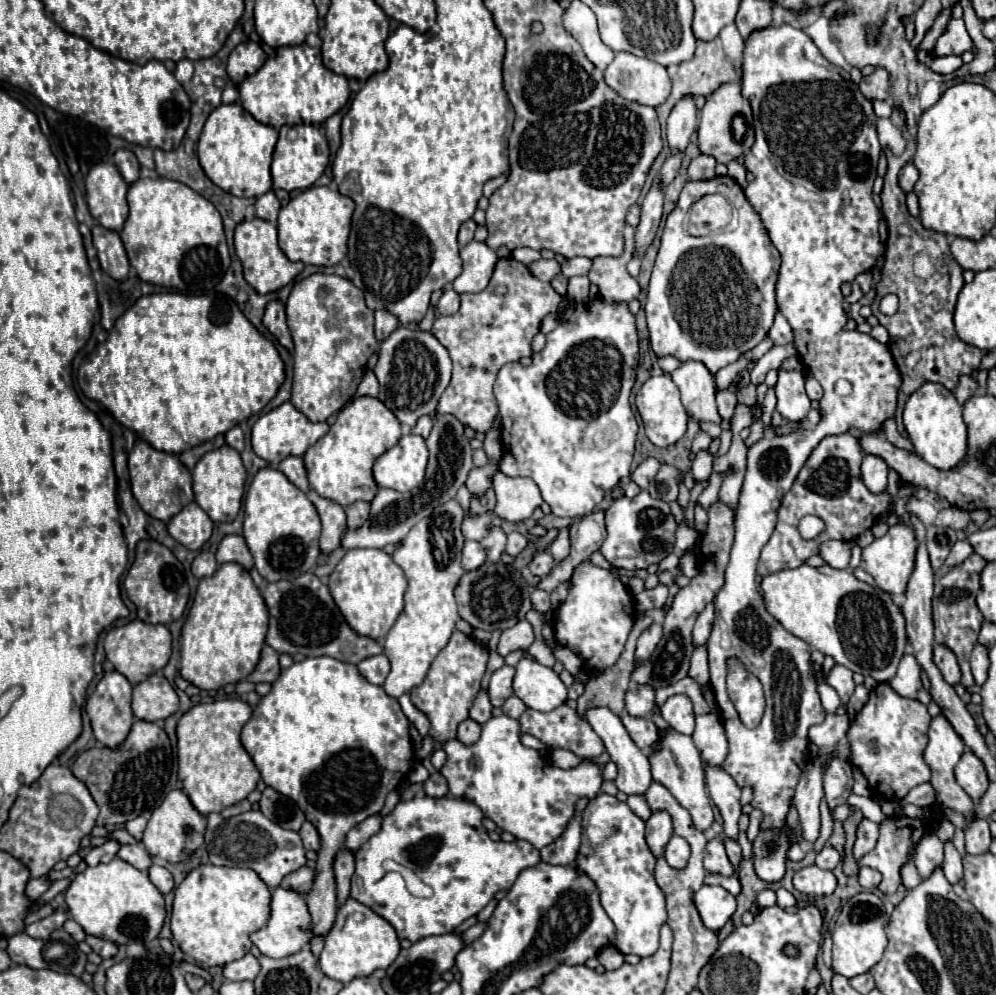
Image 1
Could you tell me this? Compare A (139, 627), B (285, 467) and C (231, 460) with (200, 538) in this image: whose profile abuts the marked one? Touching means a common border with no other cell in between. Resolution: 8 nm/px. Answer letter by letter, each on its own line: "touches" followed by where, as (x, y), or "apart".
A: apart
B: apart
C: touches (204, 511)

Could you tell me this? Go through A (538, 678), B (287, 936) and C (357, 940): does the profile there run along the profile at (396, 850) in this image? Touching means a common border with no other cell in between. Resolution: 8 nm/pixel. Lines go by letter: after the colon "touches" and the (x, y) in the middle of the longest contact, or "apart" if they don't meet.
A: apart
B: apart
C: touches (377, 914)

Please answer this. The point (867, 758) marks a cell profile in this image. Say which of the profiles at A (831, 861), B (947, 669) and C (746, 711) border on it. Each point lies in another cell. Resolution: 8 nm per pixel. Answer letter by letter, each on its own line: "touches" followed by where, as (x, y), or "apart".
A: apart
B: apart
C: apart

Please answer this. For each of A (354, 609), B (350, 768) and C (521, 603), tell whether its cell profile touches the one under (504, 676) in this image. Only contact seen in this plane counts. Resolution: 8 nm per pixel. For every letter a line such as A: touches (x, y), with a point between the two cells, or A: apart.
A: apart
B: apart
C: apart

